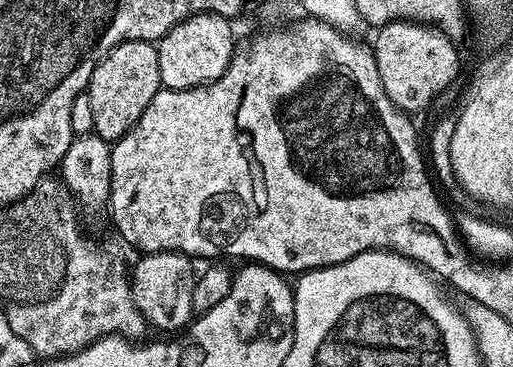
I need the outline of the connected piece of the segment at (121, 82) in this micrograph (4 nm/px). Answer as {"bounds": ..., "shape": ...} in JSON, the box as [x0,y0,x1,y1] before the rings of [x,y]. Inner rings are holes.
{"bounds":[87,42,162,142],"shape":[[[120,42],[97,65],[95,72],[91,72],[87,93],[94,121],[92,133],[104,142],[118,142],[137,123],[139,116],[143,116],[147,104],[155,100],[162,88],[156,45],[152,42]]]}

